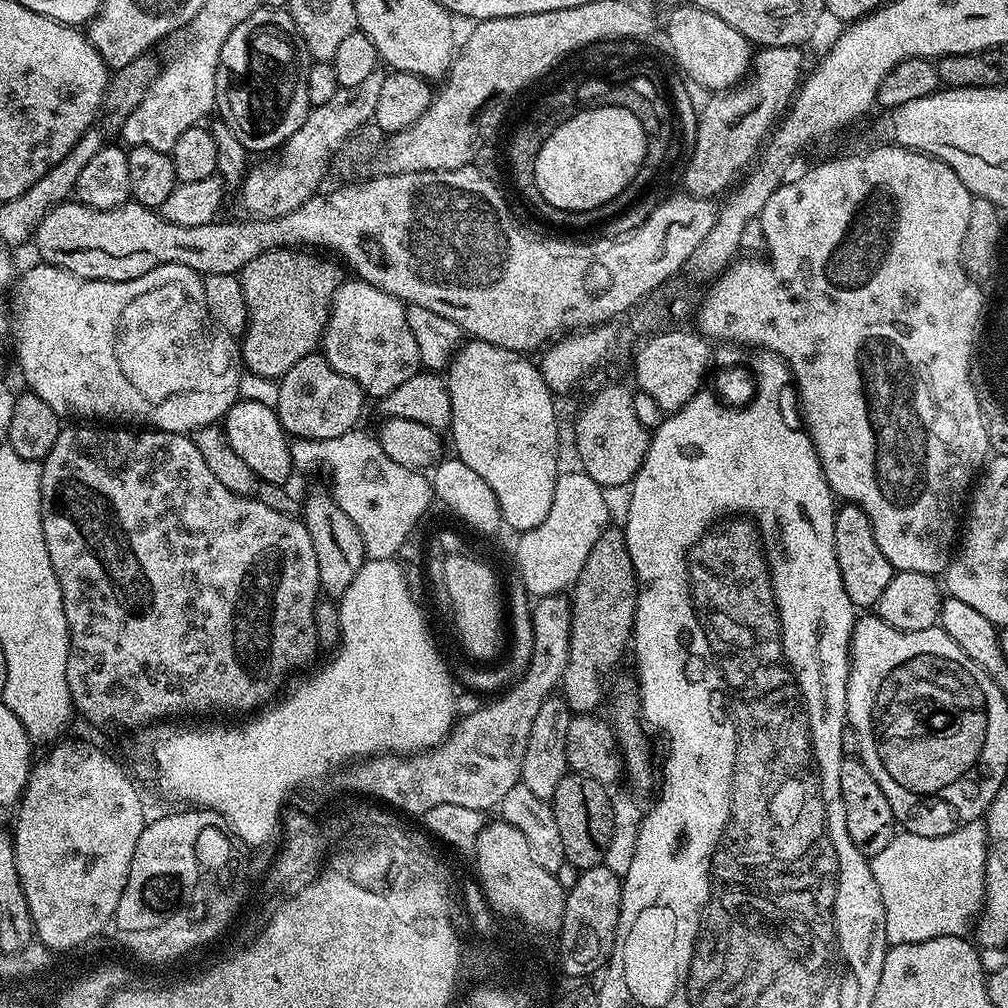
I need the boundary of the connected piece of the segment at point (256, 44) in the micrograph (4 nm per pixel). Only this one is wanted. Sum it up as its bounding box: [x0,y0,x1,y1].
[215,6,310,153]

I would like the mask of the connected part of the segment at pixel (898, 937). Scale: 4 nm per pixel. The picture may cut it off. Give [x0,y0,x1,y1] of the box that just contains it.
[870,819,988,945]

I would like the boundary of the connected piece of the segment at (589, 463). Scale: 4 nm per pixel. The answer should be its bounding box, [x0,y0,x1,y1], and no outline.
[572,384,650,490]

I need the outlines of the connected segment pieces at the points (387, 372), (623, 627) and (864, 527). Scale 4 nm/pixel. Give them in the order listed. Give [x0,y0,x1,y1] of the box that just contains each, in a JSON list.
[[322,278,421,398],[562,526,636,714],[834,503,894,609]]

